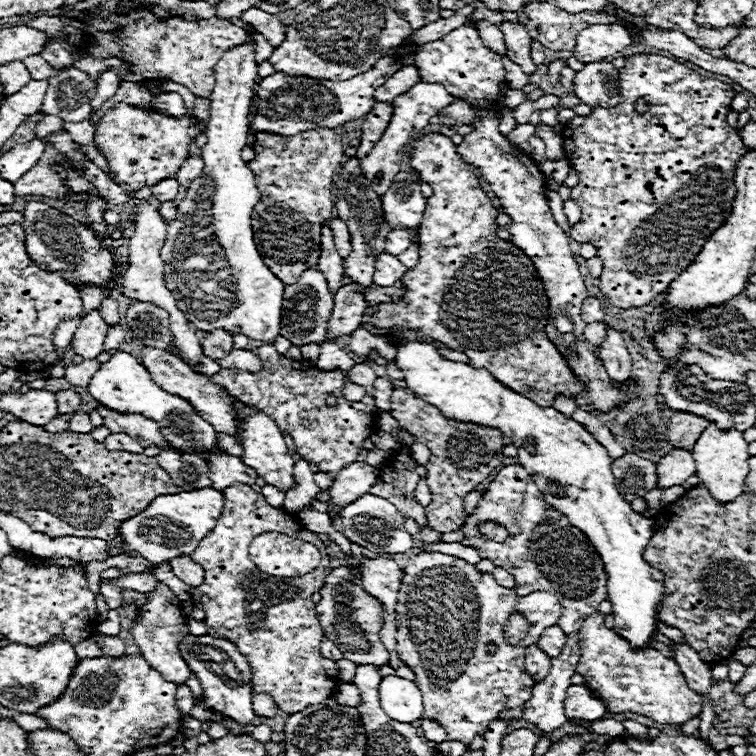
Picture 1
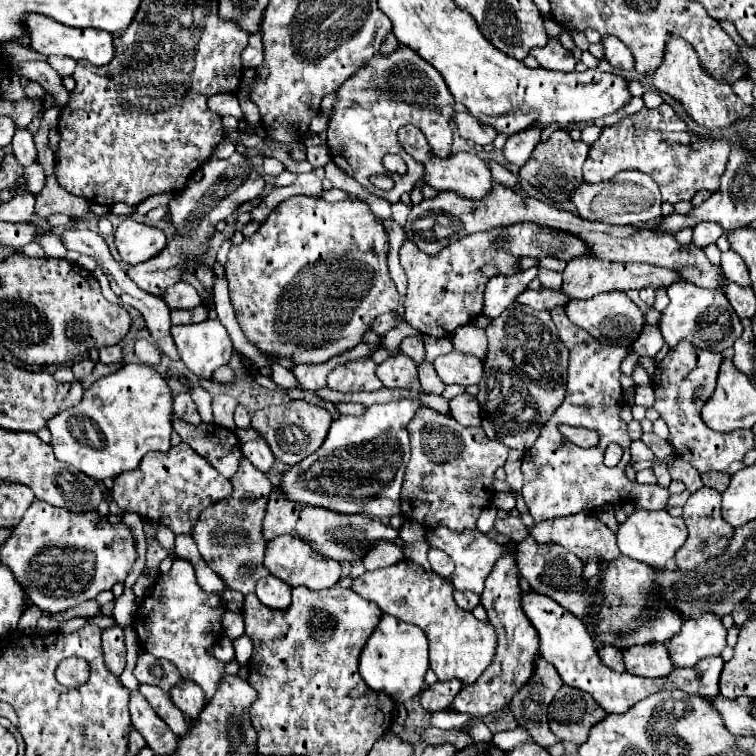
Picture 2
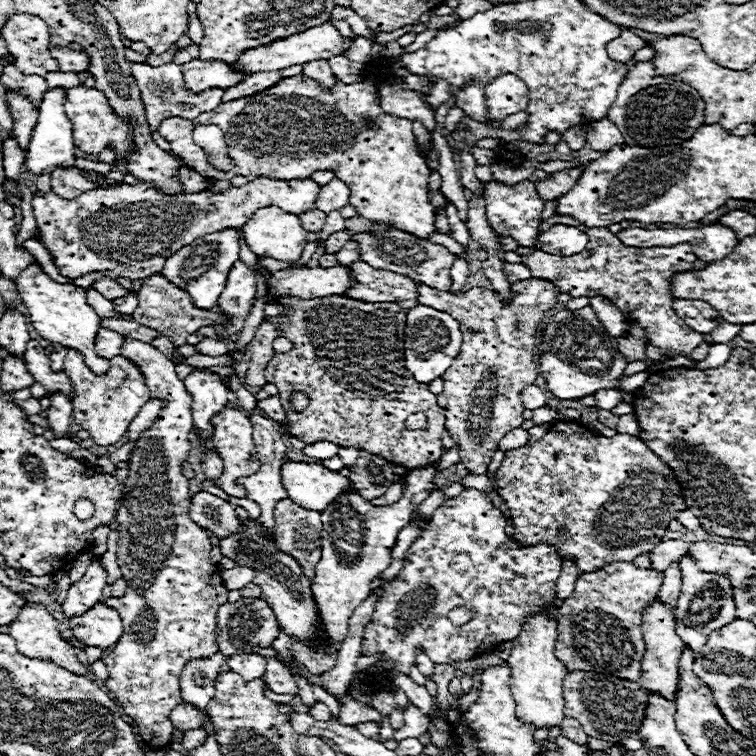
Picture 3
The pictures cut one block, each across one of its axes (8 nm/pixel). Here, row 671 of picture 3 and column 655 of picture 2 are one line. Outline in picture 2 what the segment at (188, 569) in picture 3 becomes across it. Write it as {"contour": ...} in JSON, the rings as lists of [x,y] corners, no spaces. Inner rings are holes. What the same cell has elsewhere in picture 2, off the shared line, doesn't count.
{"contour":[[[660,104],[658,108],[642,108],[636,114],[626,116],[618,124],[612,124],[602,130],[600,138],[590,146],[588,158],[584,162],[584,182],[606,182],[622,170],[640,170],[660,186],[662,202],[676,204],[680,200],[692,200],[698,190],[716,192],[720,188],[720,176],[726,168],[730,154],[730,144],[726,140],[702,140],[696,132],[688,130],[686,122],[676,114],[670,104]]]}

